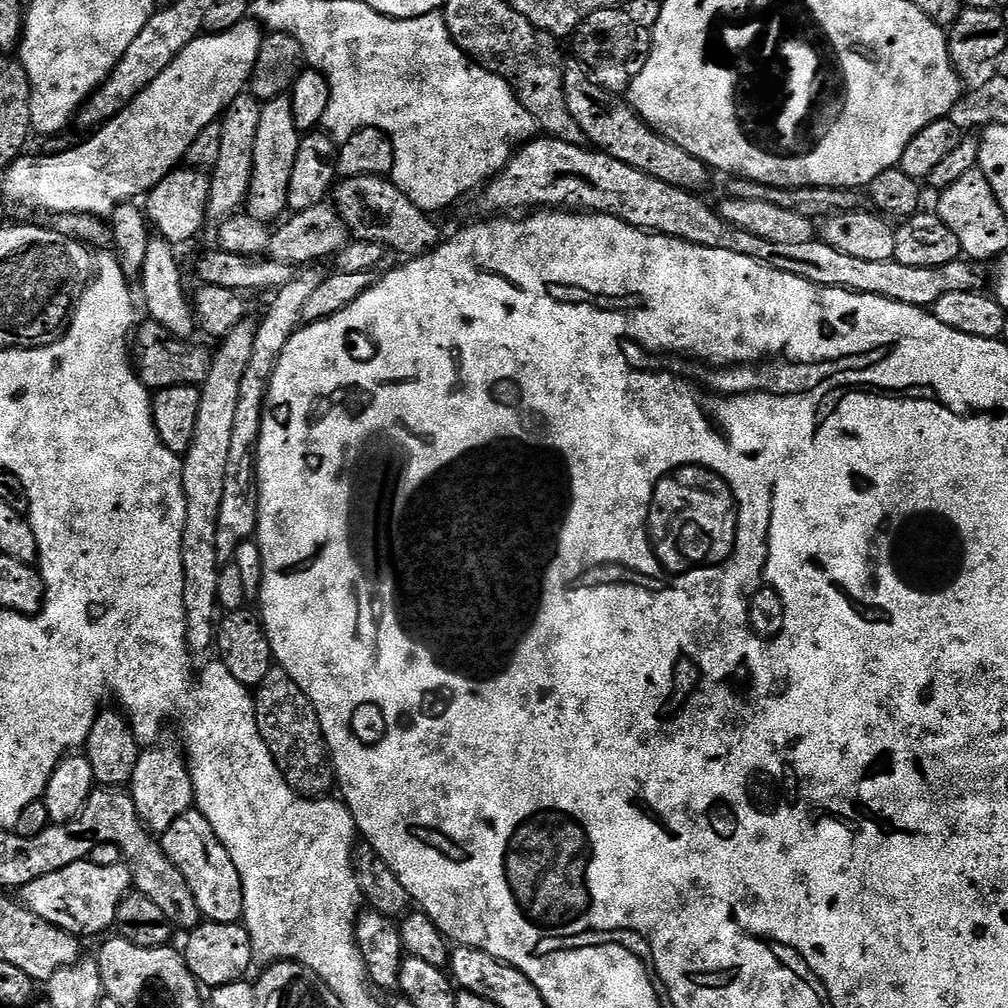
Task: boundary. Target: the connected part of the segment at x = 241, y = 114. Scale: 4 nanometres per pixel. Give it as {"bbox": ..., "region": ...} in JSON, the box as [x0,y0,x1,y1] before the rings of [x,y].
{"bbox":[208,94,262,222],"region":[[[242,94],[238,98],[234,98],[234,102],[229,104],[222,113],[222,119],[219,121],[222,126],[222,147],[218,154],[218,162],[213,164],[210,169],[210,179],[212,185],[210,186],[210,202],[208,203],[208,214],[213,221],[219,222],[226,216],[231,216],[247,201],[249,192],[252,191],[252,171],[254,170],[254,142],[258,142],[258,122],[262,122],[262,104],[255,96],[251,94]]]}

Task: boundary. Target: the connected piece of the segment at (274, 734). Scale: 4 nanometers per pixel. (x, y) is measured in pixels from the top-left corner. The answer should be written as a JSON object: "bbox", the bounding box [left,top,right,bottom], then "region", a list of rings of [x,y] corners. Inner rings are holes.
{"bbox":[254,666,334,797],"region":[[[273,666],[255,689],[254,699],[258,730],[278,770],[284,775],[284,781],[301,796],[327,797],[331,793],[328,791],[334,788],[334,769],[320,719],[310,698],[300,689],[298,682],[286,674],[284,668]]]}

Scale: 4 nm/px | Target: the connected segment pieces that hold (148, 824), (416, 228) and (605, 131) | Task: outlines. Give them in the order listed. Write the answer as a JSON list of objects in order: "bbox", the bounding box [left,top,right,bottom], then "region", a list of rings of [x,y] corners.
[{"bbox":[130,746,194,834],"region":[[[152,746],[141,751],[130,785],[130,795],[140,815],[140,823],[153,834],[165,832],[178,817],[189,812],[194,804],[192,775],[188,773],[185,753],[179,747],[160,747]]]},{"bbox":[334,176,441,258],"region":[[[346,176],[335,185],[334,207],[336,212],[346,222],[349,233],[357,240],[374,240],[386,245],[389,249],[397,248],[408,258],[415,258],[432,251],[441,243],[440,228],[433,217],[424,212],[400,189],[388,176]]]},{"bbox":[564,58,710,193],"region":[[[573,58],[565,63],[564,93],[570,114],[574,114],[574,122],[578,122],[581,133],[585,137],[589,136],[599,151],[618,158],[618,162],[626,162],[651,176],[662,178],[664,182],[684,188],[687,192],[699,193],[704,190],[700,188],[707,186],[710,175],[708,165],[661,135],[636,113],[636,109],[623,95],[610,92],[603,84],[599,84],[583,60]]]}]

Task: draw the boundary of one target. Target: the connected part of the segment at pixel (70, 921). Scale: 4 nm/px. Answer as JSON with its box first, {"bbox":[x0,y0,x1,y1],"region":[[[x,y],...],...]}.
{"bbox":[18,858,133,938],"region":[[[85,858],[62,870],[54,870],[54,874],[42,874],[42,878],[19,889],[18,896],[24,907],[38,914],[38,918],[66,930],[74,937],[85,938],[96,936],[115,925],[118,906],[133,888],[132,869],[127,863],[98,866],[90,858]]]}

